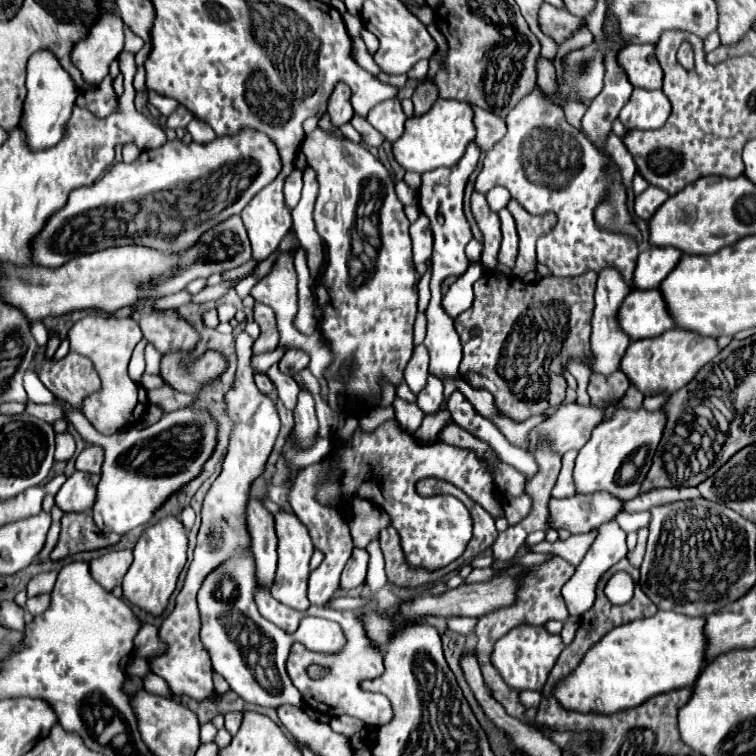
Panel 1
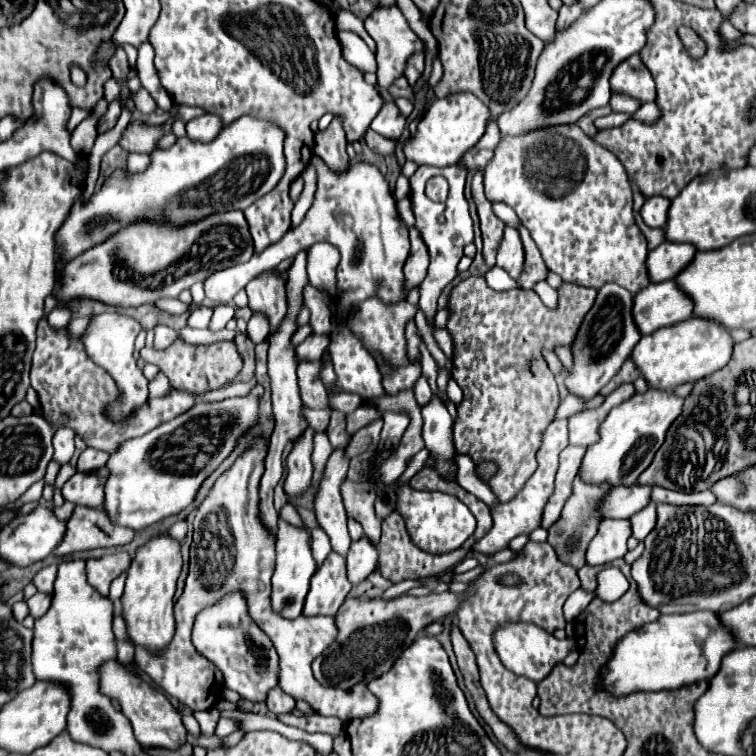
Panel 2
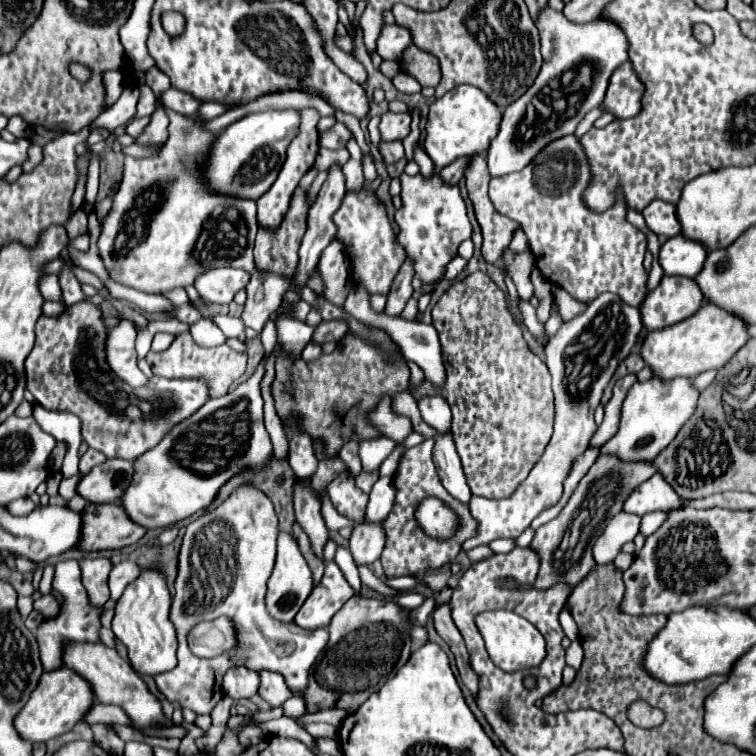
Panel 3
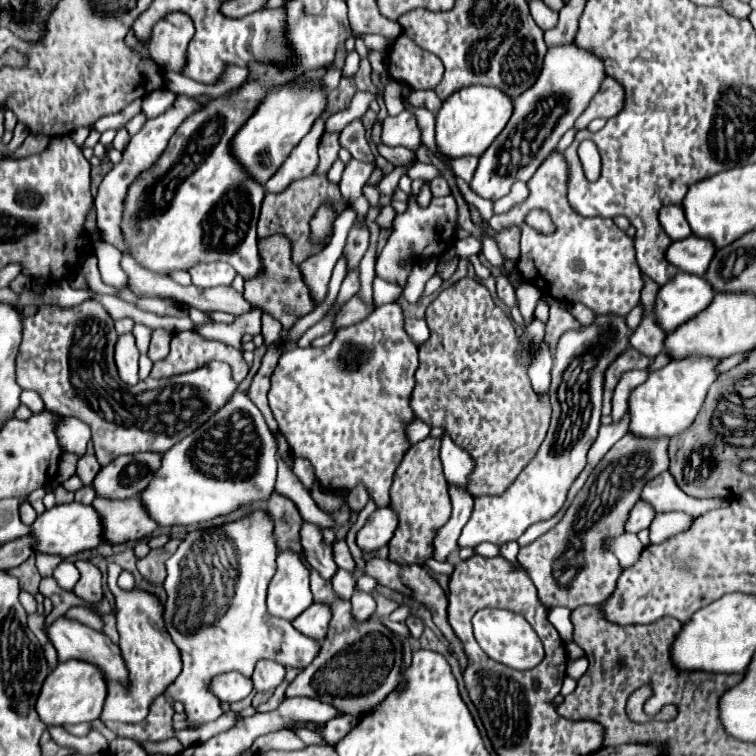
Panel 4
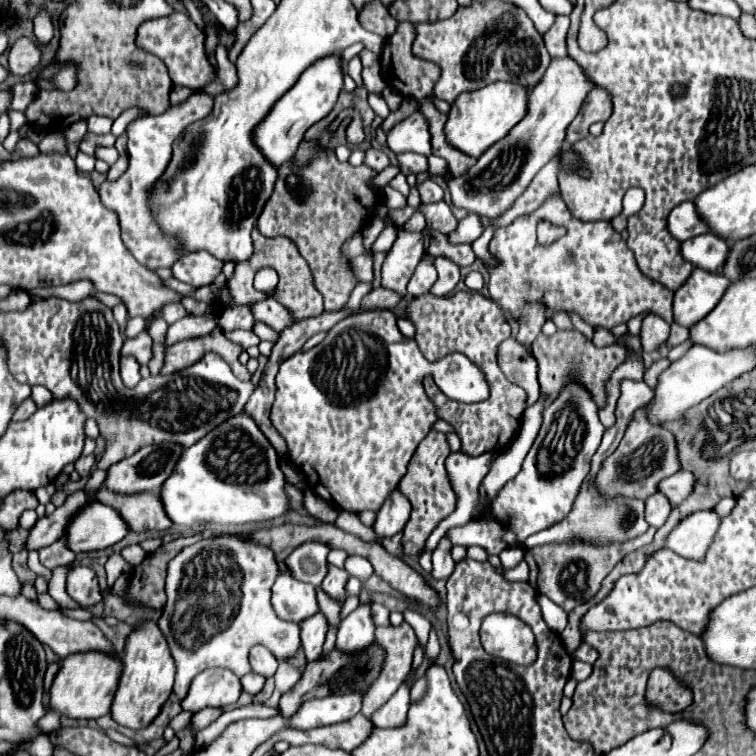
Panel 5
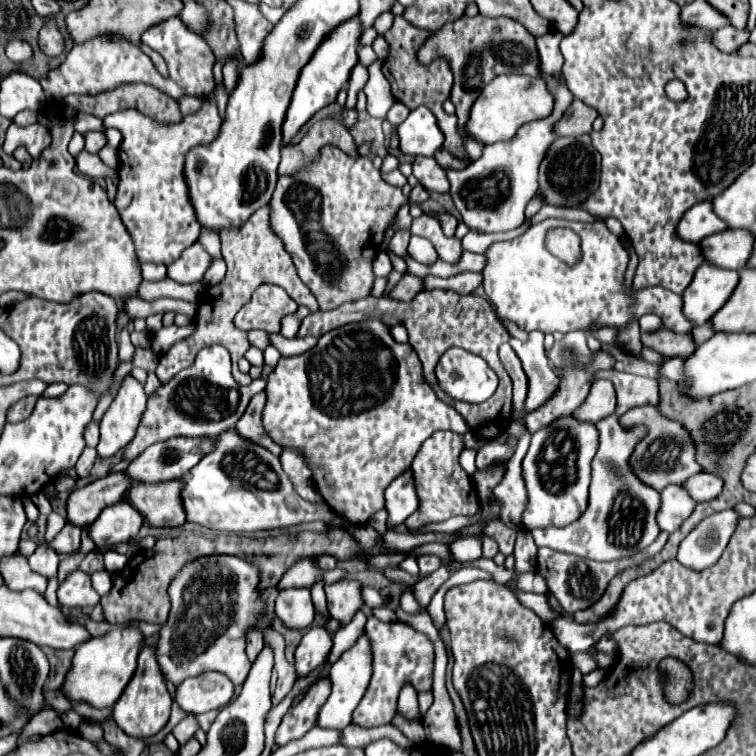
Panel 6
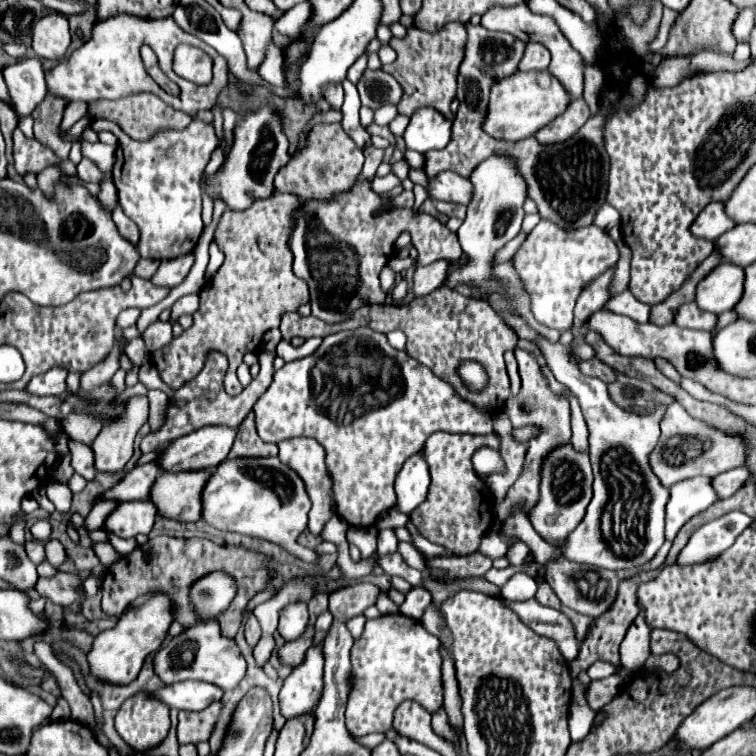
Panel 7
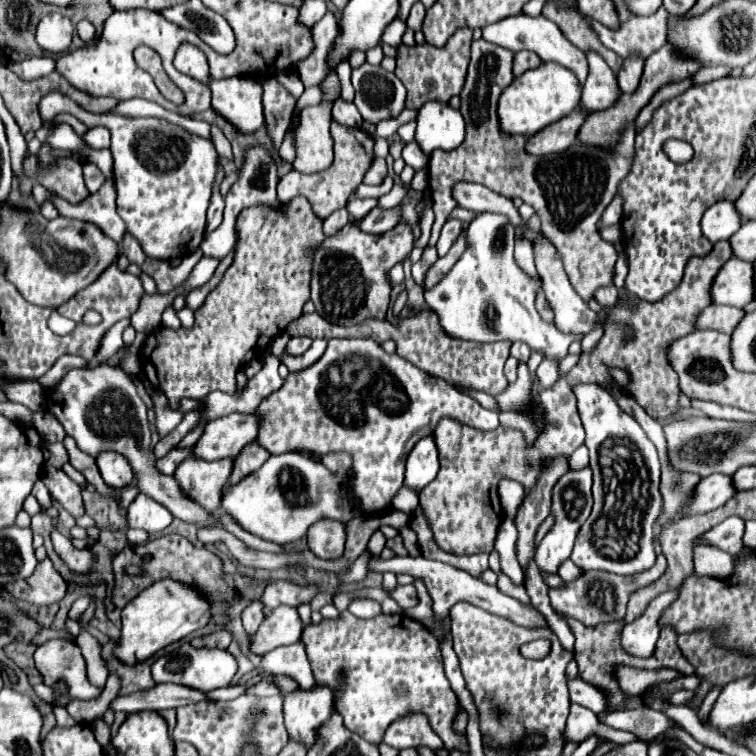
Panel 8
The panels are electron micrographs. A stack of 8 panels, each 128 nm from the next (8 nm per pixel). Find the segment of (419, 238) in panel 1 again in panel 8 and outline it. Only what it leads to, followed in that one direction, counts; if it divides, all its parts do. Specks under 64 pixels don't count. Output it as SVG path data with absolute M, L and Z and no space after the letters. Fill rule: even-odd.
M332 338L328 340L328 348L322 354L318 362L312 366L300 370L300 372L290 372L280 390L272 392L266 396L260 406L254 412L258 420L258 442L270 450L272 454L282 454L290 450L312 450L318 454L328 454L328 452L348 452L352 456L352 478L348 476L348 496L360 506L362 512L372 514L378 510L386 510L392 504L392 498L398 494L404 482L404 464L412 448L416 446L418 440L430 436L436 428L436 424L442 418L452 418L464 426L476 428L476 430L492 430L498 428L498 412L482 408L474 398L458 392L444 380L436 380L434 376L428 376L424 370L416 368L408 360L404 360L398 354L388 354L384 348L372 340L354 340L354 338ZM352 356L362 356L366 360L364 370L356 372L352 378L352 384L344 386L332 386L328 388L326 384L326 372L330 366L342 366L346 360ZM330 414L350 414L344 416L344 420L330 416Z

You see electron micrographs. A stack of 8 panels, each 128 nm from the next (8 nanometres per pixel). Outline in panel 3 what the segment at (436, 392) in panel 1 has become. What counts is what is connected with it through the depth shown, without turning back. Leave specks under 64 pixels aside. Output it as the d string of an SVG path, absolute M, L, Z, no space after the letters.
M438 432L434 438L434 448L432 448L432 458L438 470L438 476L442 480L442 486L460 502L470 500L470 488L466 484L464 478L464 470L462 470L462 462L458 458L454 440L452 440L452 432Z

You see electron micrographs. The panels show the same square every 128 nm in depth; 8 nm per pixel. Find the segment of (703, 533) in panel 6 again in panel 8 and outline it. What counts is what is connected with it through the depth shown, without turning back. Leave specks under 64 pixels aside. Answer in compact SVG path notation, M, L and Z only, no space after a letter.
M730 516L718 526L700 534L698 540L710 546L718 546L726 550L730 556L736 556L736 552L740 552L742 546L742 532L744 532L744 520L740 516Z

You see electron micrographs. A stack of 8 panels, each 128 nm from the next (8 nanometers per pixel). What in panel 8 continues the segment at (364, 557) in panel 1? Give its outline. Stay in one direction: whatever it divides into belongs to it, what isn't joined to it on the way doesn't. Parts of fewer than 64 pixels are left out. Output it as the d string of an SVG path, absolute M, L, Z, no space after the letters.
M428 436L426 440L420 440L414 446L414 450L410 452L410 456L406 460L404 486L414 492L422 492L422 488L436 478L438 466L440 464L438 464L436 444L434 444L432 436Z

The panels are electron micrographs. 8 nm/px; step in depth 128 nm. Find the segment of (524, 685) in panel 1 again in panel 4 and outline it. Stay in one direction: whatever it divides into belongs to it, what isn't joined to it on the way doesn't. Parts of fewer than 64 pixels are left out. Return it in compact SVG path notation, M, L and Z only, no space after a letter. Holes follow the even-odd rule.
M486 608L486 610L478 610L474 614L472 626L474 626L474 636L480 644L480 648L492 660L496 660L508 668L514 668L514 670L528 670L528 668L534 668L536 664L540 664L542 640L538 638L534 628L520 614L514 614L510 610ZM586 656L578 658L576 660L569 659L567 662L567 670L566 675L572 676L572 678L580 678L584 672L586 672L586 668L588 668L589 662Z

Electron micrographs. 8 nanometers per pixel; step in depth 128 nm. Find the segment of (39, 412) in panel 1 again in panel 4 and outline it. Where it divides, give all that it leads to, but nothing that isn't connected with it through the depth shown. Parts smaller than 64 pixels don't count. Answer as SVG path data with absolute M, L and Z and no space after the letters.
M88 300L84 304L72 306L72 308L58 308L58 306L40 306L36 316L24 318L24 336L20 344L20 356L16 358L16 380L20 388L34 390L42 398L52 396L50 404L44 400L46 410L62 414L62 416L74 416L86 422L92 428L92 444L96 450L96 458L100 464L108 464L120 454L136 454L136 452L166 452L176 440L182 440L184 436L192 434L216 408L222 408L232 392L236 390L236 382L230 376L230 368L224 362L212 362L204 368L198 368L196 372L172 376L172 378L160 378L160 380L142 380L138 386L126 386L116 370L114 370L114 358L110 356L110 350L114 350L116 344L116 330L114 320L110 314L94 300Z

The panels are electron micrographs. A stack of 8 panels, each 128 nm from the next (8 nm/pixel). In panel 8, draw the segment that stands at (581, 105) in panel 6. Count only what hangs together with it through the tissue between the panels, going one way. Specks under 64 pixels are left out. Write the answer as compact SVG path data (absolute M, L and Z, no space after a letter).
M576 106L568 116L564 116L562 120L542 128L540 132L536 132L534 136L528 138L528 152L532 154L546 154L546 152L562 152L564 148L568 148L576 136L580 126L584 124L586 114L582 110L582 106Z

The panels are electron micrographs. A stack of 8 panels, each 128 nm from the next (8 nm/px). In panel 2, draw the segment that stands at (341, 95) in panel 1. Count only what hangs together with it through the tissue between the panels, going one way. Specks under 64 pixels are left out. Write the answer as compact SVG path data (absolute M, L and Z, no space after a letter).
M334 116L330 126L322 134L316 134L314 152L328 160L330 168L334 170L344 170L348 166L350 158L346 154L346 132L342 128L342 116Z

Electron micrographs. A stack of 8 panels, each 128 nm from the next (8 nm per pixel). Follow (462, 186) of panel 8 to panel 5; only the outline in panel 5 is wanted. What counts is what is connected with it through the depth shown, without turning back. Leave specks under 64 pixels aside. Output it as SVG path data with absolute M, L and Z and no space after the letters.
M404 152L404 154L396 154L398 158L398 166L402 170L402 174L418 174L418 172L426 172L428 170L428 162L424 156L414 154L414 152Z

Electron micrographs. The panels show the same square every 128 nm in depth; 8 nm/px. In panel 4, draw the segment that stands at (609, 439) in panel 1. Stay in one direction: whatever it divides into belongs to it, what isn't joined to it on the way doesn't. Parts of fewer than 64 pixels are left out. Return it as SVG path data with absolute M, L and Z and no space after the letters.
M688 356L684 360L672 360L660 370L650 372L648 380L640 386L636 386L630 392L628 406L630 406L630 430L628 434L636 438L672 438L684 432L694 418L700 412L700 406L704 402L704 396L710 388L710 384L716 380L716 366L718 360L714 358L702 358L702 356Z

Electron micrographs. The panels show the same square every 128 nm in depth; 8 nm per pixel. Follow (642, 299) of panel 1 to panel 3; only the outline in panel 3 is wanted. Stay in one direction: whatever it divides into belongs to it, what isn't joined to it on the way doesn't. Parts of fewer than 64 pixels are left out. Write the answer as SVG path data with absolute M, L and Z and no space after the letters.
M664 276L640 306L646 330L660 330L692 316L704 302L694 280Z

